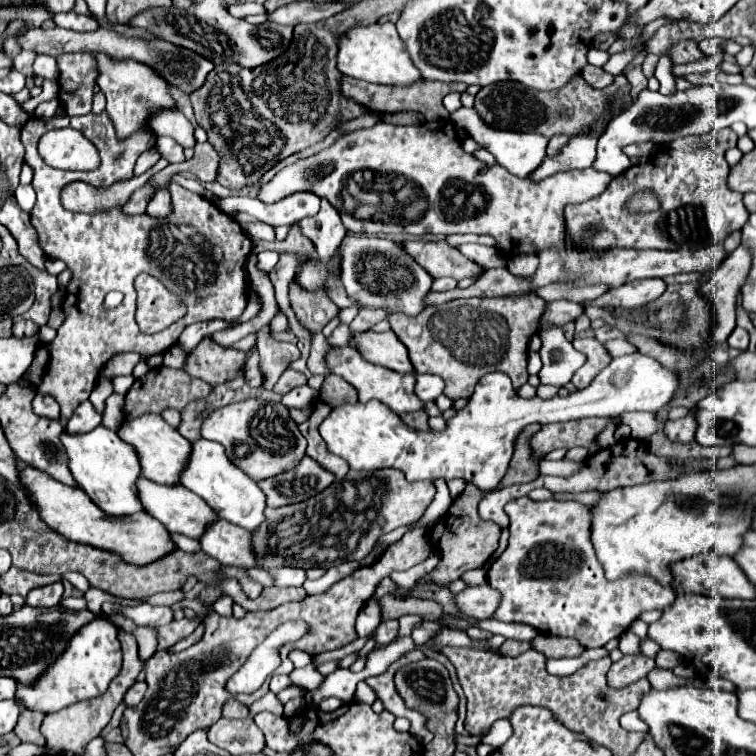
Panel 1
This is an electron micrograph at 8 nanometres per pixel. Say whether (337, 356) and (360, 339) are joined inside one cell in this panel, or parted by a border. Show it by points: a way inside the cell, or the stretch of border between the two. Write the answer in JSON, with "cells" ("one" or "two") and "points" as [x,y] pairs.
{"cells":"two","points":[[351,346],[354,346],[355,350],[358,350],[358,353],[370,363],[393,369],[398,373],[413,372]]}

